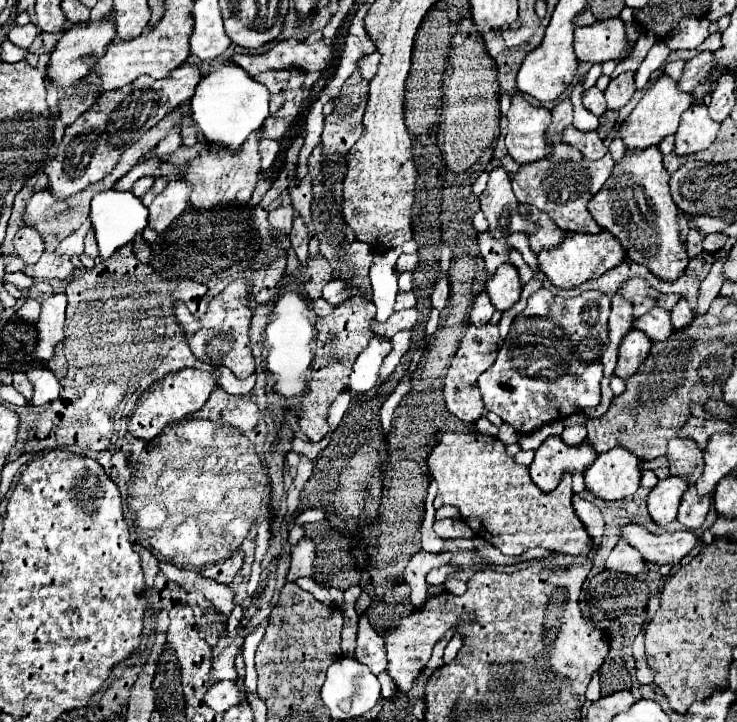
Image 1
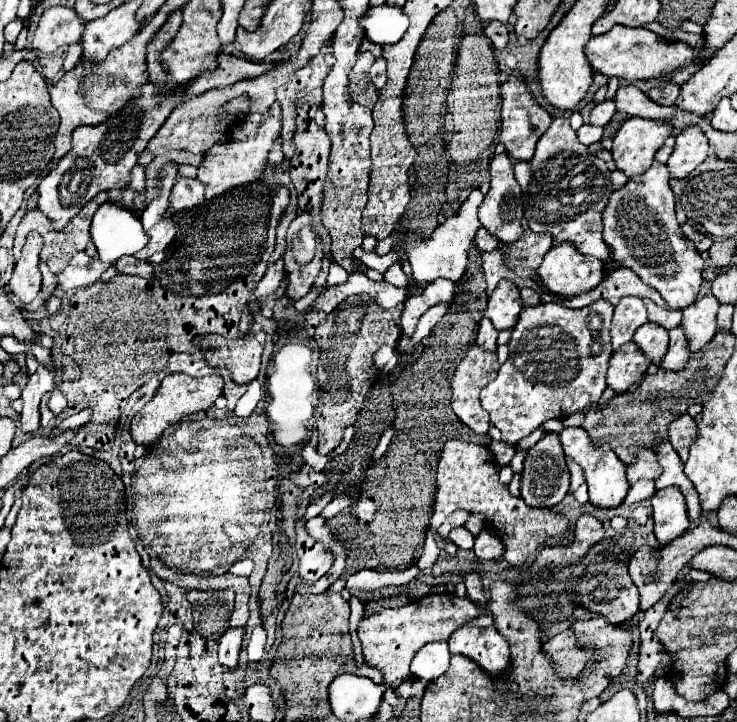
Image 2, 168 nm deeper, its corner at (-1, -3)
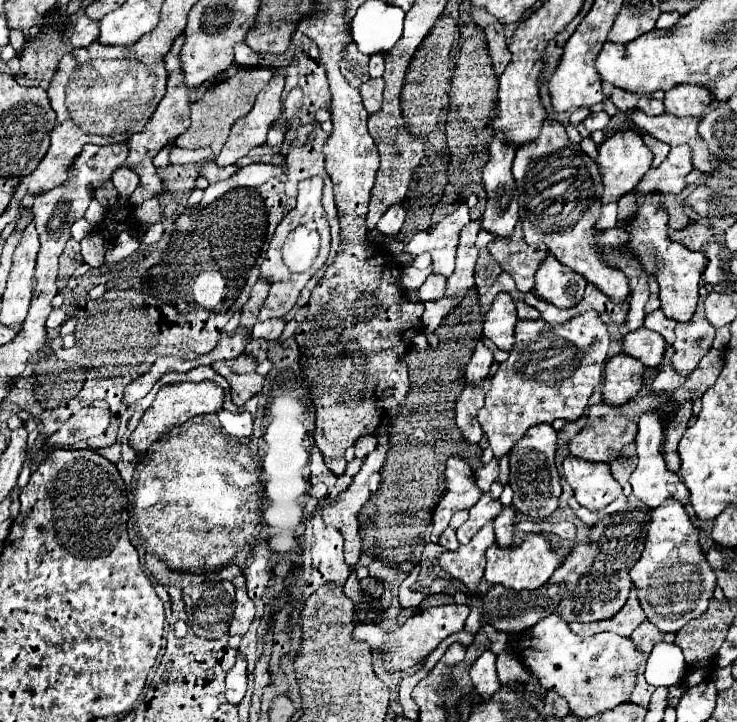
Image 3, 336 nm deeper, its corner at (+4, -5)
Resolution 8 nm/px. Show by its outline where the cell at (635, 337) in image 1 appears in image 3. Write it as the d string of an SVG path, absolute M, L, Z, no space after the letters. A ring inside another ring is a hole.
M624 353L612 357L604 369L604 385L602 385L602 403L606 405L624 405L634 399L642 389L644 365L634 357Z

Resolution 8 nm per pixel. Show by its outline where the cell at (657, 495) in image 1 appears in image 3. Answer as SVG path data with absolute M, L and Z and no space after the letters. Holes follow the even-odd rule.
M666 499L660 507L652 509L648 543L642 557L630 571L630 577L646 619L662 633L676 633L684 623L700 617L714 595L716 575L702 553L698 533L700 531L694 527L680 501Z

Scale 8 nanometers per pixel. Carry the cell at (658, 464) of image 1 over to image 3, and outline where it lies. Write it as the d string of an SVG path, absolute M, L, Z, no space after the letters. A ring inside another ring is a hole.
M630 443L630 445L626 445L626 447L618 453L618 457L610 463L612 477L622 485L624 495L630 495L630 493L632 493L632 487L630 487L630 483L628 483L628 477L630 477L630 473L636 469L636 461L638 461L638 457L636 457L636 445Z

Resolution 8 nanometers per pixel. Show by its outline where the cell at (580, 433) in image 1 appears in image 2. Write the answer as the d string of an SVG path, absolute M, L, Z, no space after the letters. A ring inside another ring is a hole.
M567 427L559 433L559 439L561 439L561 445L563 445L563 451L567 457L571 457L573 461L577 461L585 473L585 481L589 485L589 503L595 505L595 507L601 507L601 509L609 509L609 507L619 507L625 497L627 497L627 491L629 491L629 481L625 477L625 471L627 471L627 465L621 463L621 459L617 459L617 455L613 453L613 449L609 445L601 445L601 447L595 447L589 439L587 433L581 431L583 427Z

